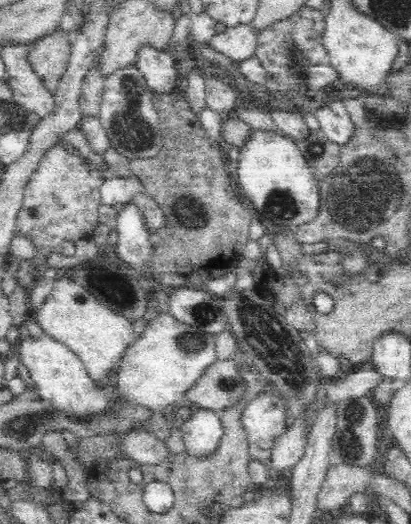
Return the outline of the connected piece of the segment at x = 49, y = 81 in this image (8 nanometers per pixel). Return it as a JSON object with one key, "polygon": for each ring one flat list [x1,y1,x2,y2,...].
{"polygon":[[58,27,31,51,34,70,52,99,71,66,75,33,73,28,66,30]]}

